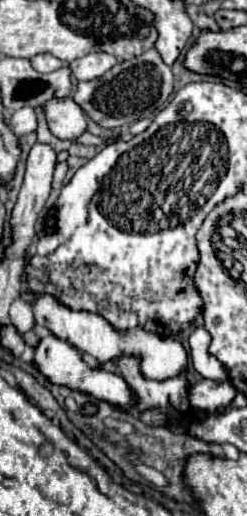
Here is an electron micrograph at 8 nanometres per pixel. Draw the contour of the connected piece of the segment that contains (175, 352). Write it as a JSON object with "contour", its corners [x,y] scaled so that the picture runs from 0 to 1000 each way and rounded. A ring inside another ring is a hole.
{"contour":[[[93,564],[85,579],[134,599],[150,630],[198,638],[247,661],[271,661],[296,672],[312,672],[328,684],[377,692],[401,707],[449,711],[466,692],[498,692],[498,688],[514,692],[514,684],[530,684],[530,692],[571,696],[571,723],[595,734],[668,738],[676,731],[725,731],[725,723],[757,723],[757,680],[700,653],[644,653],[636,645],[603,645],[563,634],[522,638],[522,641],[482,641],[425,614],[409,614],[393,607],[360,607],[360,603],[271,599],[215,572]]]}

